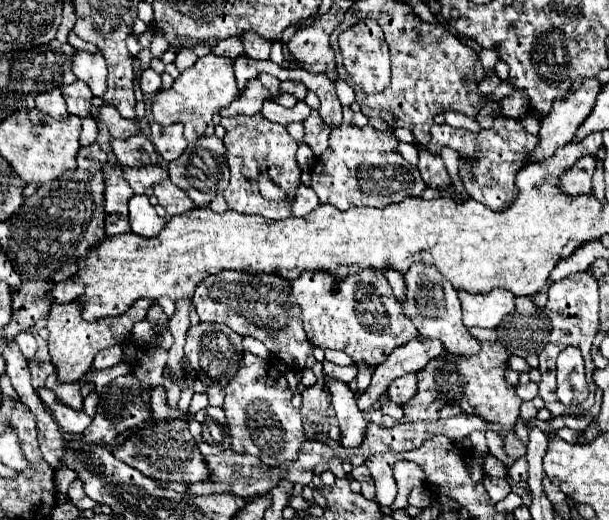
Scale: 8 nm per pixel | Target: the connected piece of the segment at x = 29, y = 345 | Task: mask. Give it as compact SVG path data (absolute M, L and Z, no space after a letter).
M26 331L26 333L18 333L16 343L18 343L20 351L24 351L24 353L26 353L26 357L28 357L28 359L36 353L36 339L34 339L34 335L32 335L32 333L28 333L28 331Z

